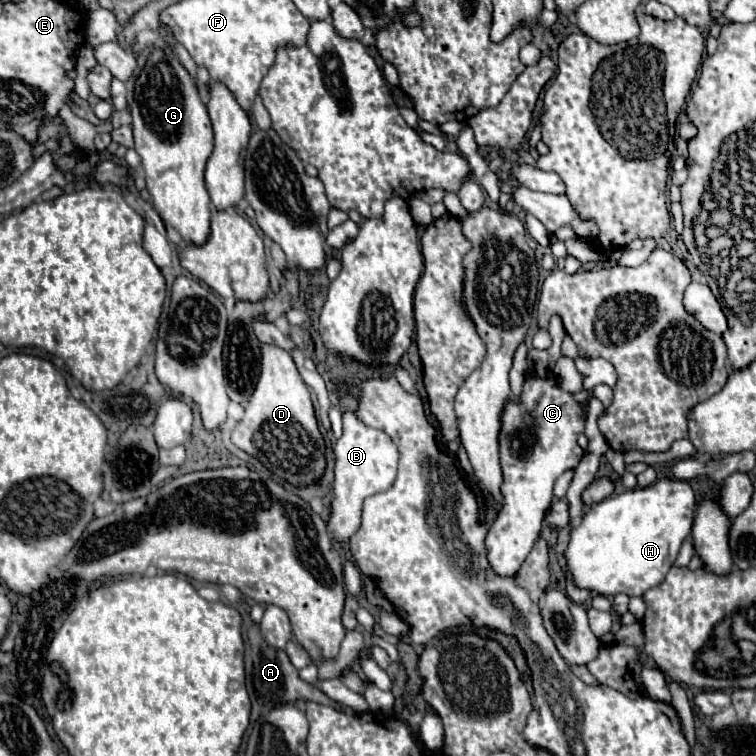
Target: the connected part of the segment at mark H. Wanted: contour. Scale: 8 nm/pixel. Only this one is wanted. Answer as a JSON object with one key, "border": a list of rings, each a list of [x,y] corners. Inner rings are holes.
{"border":[[[665,477],[649,487],[635,487],[591,505],[591,509],[583,515],[581,525],[571,531],[571,541],[565,551],[573,581],[577,587],[591,589],[605,597],[613,597],[617,593],[625,593],[629,597],[643,595],[647,589],[659,585],[665,579],[665,573],[673,567],[683,541],[693,529],[693,517],[695,493],[689,481],[677,481],[675,477]]]}

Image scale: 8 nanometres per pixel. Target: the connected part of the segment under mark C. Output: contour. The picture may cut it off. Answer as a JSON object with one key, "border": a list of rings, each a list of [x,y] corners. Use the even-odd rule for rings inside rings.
{"border":[[[529,375],[523,387],[521,401],[507,401],[501,421],[501,467],[503,467],[503,485],[501,485],[501,511],[493,521],[485,545],[487,559],[497,575],[513,577],[525,557],[529,555],[539,529],[545,517],[545,511],[553,499],[555,479],[567,471],[575,469],[583,457],[583,449],[577,445],[577,435],[583,431],[581,403],[587,401],[587,391],[569,395],[561,391],[555,377],[533,377]]]}

